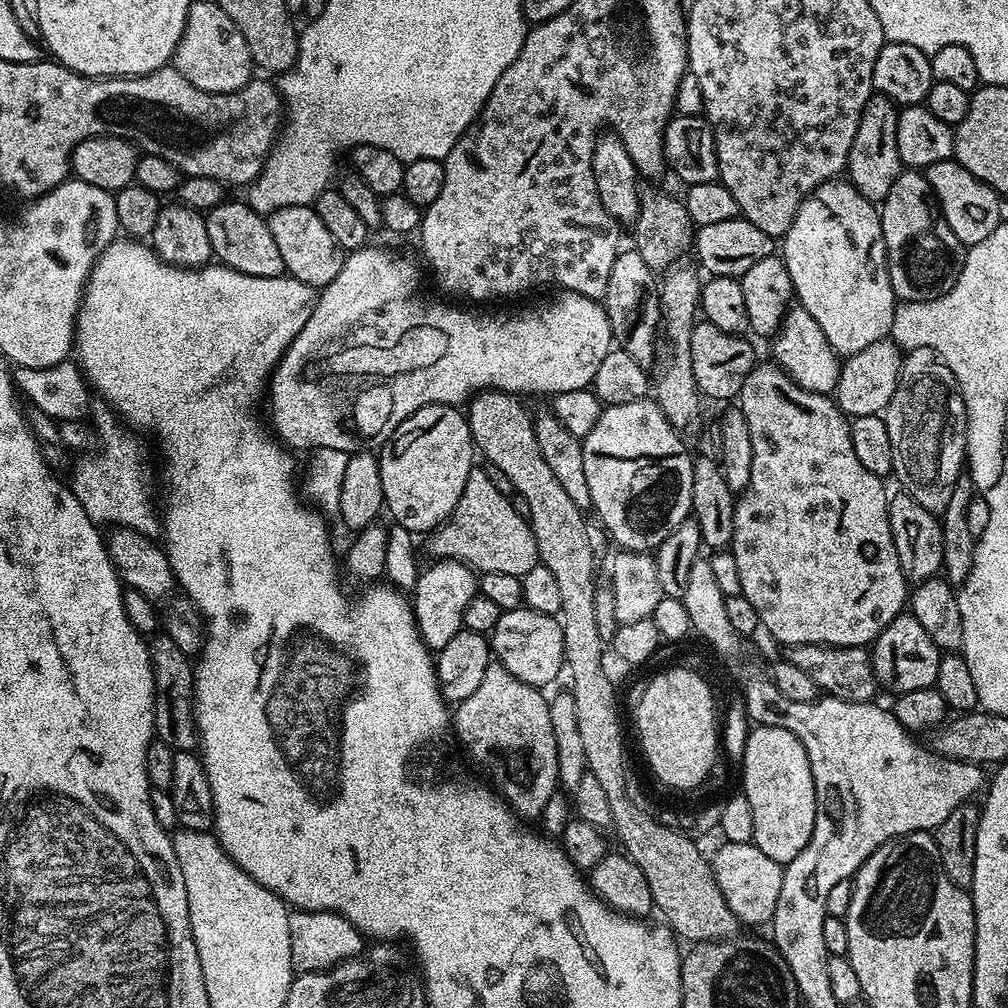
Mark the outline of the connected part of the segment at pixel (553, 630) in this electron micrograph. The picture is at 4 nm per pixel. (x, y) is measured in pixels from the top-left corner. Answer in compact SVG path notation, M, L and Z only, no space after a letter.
M523 606L501 612L494 630L490 634L490 647L495 659L510 674L530 686L543 689L565 667L562 626L556 616L535 612Z

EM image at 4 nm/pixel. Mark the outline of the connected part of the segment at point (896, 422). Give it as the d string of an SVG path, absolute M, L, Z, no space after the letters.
M909 348L906 355L900 361L900 377L898 378L898 386L894 390L894 398L890 398L890 402L883 410L883 418L886 422L886 431L890 433L890 454L892 455L892 471L895 479L900 479L900 484L905 493L914 498L914 502L918 502L918 506L926 506L926 510L943 514L946 506L950 506L950 494L954 494L954 482L958 482L958 478L962 475L966 468L966 449L968 447L968 427L966 426L966 410L964 409L964 399L958 390L958 382L954 378L954 374L950 370L950 366L946 366L946 362L942 362L942 358L934 350L929 348Z

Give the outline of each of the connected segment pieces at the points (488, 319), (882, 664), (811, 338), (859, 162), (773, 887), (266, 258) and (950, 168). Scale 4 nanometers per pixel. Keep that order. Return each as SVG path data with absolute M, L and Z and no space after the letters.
M365 246L349 251L344 258L342 270L338 270L338 278L330 282L326 287L319 289L316 297L316 305L310 314L310 322L302 326L298 338L294 338L292 345L284 351L284 356L276 363L271 377L266 385L266 400L268 396L268 408L272 411L272 428L281 445L289 449L305 448L311 450L318 447L330 447L348 453L359 452L365 446L380 446L388 441L394 434L394 430L410 414L414 414L422 406L431 404L451 404L453 406L467 405L470 397L485 390L497 392L548 392L555 394L566 390L582 390L592 383L594 374L598 374L598 366L602 366L602 358L613 351L614 341L612 327L608 311L603 303L591 300L577 292L561 291L560 296L548 300L545 304L536 304L533 308L520 308L517 312L475 312L475 307L455 308L452 304L443 304L440 300L431 300L428 296L416 292L420 288L420 272L412 265L408 256L395 256L384 248L372 248Z
M901 614L894 618L894 622L890 622L890 626L886 626L886 630L882 630L882 634L878 634L871 645L870 655L877 685L881 689L889 688L892 694L899 694L933 687L942 652L934 646L934 642L930 642L930 634L922 630L918 618Z
M799 306L791 307L784 316L779 331L772 340L772 356L777 368L782 369L793 382L814 394L828 396L835 393L840 377L841 357L830 346L826 334L808 311Z
M874 94L866 102L862 110L862 118L858 122L858 134L854 134L854 146L850 146L848 155L848 167L846 169L847 179L867 200L883 202L886 194L890 194L890 186L900 177L902 165L898 158L898 118L900 113L898 106L890 98Z
M724 842L721 845L716 852L716 857L714 855L711 857L710 863L712 873L716 875L718 886L726 898L726 906L730 906L730 910L736 915L741 925L767 925L774 914L774 906L778 906L778 894L782 891L782 878L784 877L783 867L778 862L774 862L774 858L766 858L766 854L762 854L762 850L758 850L753 843L729 844Z
M225 202L211 209L206 216L206 230L210 234L213 257L227 268L258 278L270 278L284 272L282 254L274 242L274 234L270 234L267 219L246 202Z
M955 158L934 162L934 166L926 169L926 175L950 230L954 230L954 238L958 238L961 244L971 246L982 242L982 238L987 238L990 230L1002 222L1001 193L974 178L974 174L970 174L970 170L966 170L966 166L962 166Z

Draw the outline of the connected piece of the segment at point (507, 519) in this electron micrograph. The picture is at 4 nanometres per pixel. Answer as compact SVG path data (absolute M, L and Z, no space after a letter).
M480 466L473 467L466 478L462 498L458 498L458 506L454 506L447 520L431 533L430 539L428 548L433 557L461 560L480 574L493 572L521 577L540 563L531 523L518 515L510 497L490 482L487 471Z

